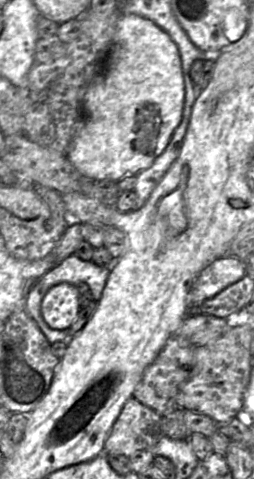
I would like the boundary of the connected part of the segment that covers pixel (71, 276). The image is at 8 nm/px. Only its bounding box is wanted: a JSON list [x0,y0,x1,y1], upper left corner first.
[25,254,109,344]

